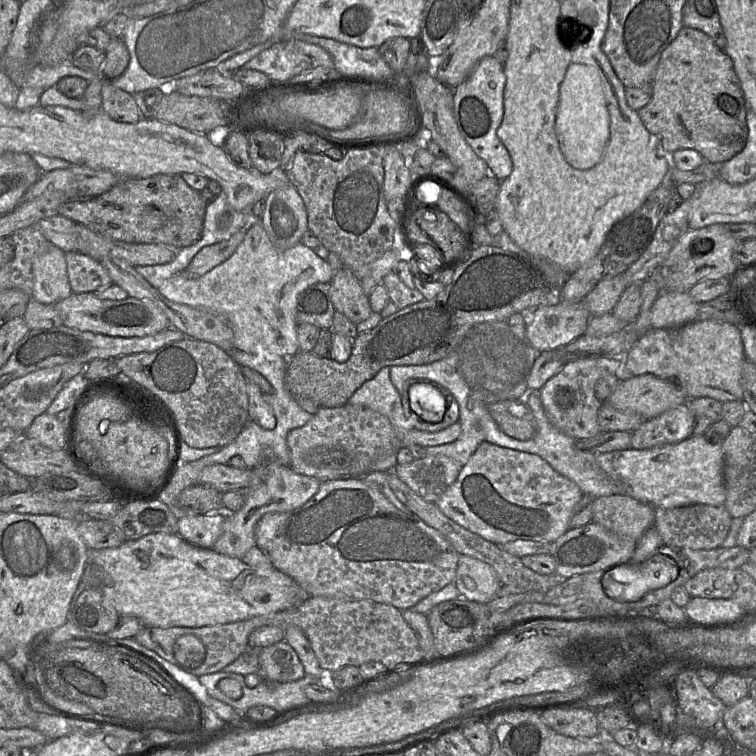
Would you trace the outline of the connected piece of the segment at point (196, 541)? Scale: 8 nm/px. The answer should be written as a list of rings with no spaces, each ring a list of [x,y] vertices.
[[[214,512],[178,519],[178,535],[200,548],[212,548],[223,533],[226,512]]]

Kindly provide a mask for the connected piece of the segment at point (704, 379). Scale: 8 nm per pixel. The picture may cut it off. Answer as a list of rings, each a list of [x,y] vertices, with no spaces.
[[[695,320],[674,328],[649,329],[627,353],[624,371],[633,376],[652,374],[669,380],[679,386],[688,399],[706,396],[722,403],[742,401],[741,372],[745,358],[739,326],[714,320]]]

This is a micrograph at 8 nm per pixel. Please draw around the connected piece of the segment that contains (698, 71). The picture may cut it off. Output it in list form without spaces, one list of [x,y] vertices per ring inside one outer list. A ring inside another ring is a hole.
[[[682,27],[676,38],[663,50],[652,81],[652,98],[646,106],[638,111],[639,117],[645,128],[653,136],[656,136],[656,145],[658,145],[662,153],[671,155],[673,152],[680,149],[693,149],[699,152],[704,160],[709,163],[724,163],[743,150],[748,136],[746,113],[747,104],[740,81],[734,71],[731,58],[725,53],[724,49],[720,49],[707,34],[700,30],[688,27]]]

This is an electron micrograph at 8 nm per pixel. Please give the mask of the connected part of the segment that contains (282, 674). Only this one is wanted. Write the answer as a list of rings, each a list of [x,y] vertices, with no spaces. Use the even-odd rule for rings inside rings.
[[[284,640],[261,648],[259,673],[263,679],[288,683],[302,679],[306,673],[296,651]]]

